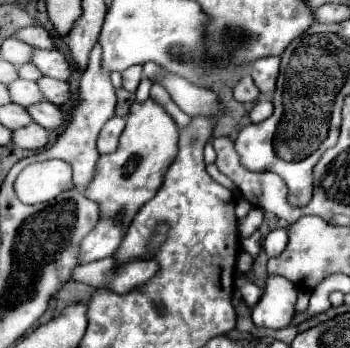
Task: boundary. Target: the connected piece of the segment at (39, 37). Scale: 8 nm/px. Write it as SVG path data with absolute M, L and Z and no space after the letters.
M39 25L37 27L25 27L25 29L21 29L17 33L17 39L23 41L23 43L27 43L27 45L31 45L31 47L35 47L35 49L55 49L55 43L53 43L49 31L43 29L43 27L39 27Z

